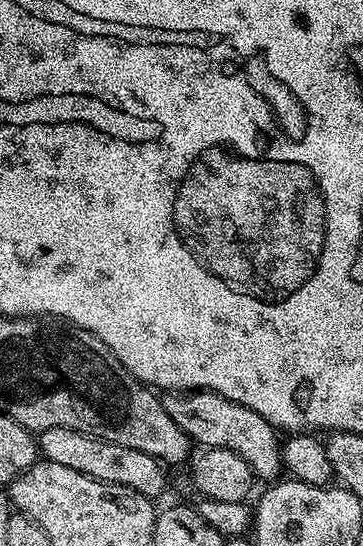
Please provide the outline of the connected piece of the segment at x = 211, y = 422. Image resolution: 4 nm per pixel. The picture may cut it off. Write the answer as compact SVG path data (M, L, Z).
M167 392L162 397L165 410L181 430L196 445L208 448L224 448L233 450L250 466L252 473L263 482L271 482L284 471L281 455L281 440L277 430L261 414L249 410L245 406L235 404L216 392Z

